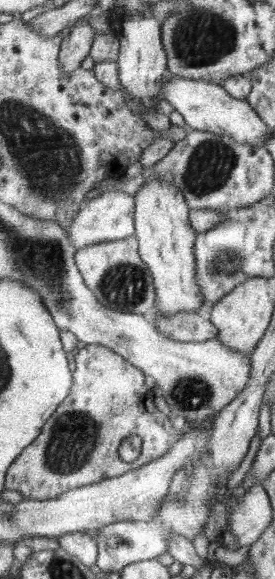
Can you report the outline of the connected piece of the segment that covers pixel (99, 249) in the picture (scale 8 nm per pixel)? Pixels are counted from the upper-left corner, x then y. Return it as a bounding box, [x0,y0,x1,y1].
[76,237,157,314]

